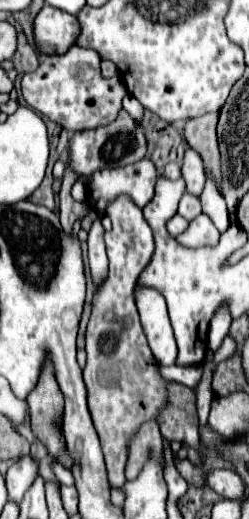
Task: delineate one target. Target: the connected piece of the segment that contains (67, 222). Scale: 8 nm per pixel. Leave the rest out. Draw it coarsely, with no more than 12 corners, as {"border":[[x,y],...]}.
{"border":[[69,168],[63,176],[59,194],[59,220],[65,234],[73,222],[87,216],[81,202],[71,200],[75,176]]}

